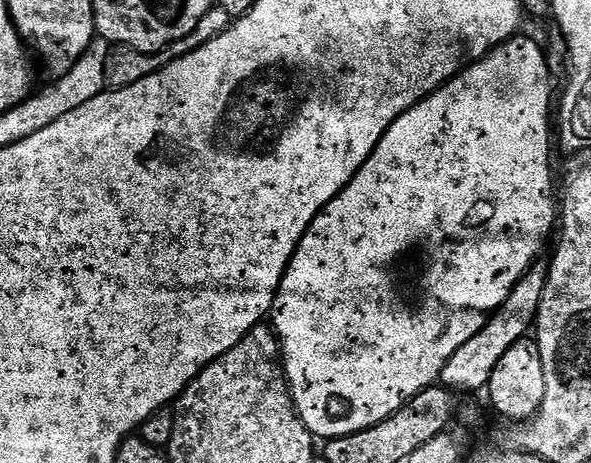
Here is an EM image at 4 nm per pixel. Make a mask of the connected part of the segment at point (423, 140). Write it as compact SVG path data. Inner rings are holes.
M516 35L491 50L486 57L470 62L447 84L401 114L385 131L373 155L369 155L365 164L355 172L355 178L323 208L322 213L315 216L287 264L269 321L279 339L281 364L287 384L291 386L295 409L316 438L334 439L365 431L392 417L421 390L436 384L453 351L469 343L469 339L483 329L488 316L509 299L516 283L540 260L542 253L539 252L551 228L553 233L557 225L557 181L551 178L551 137L553 141L551 69L547 66L547 57L537 42Z

